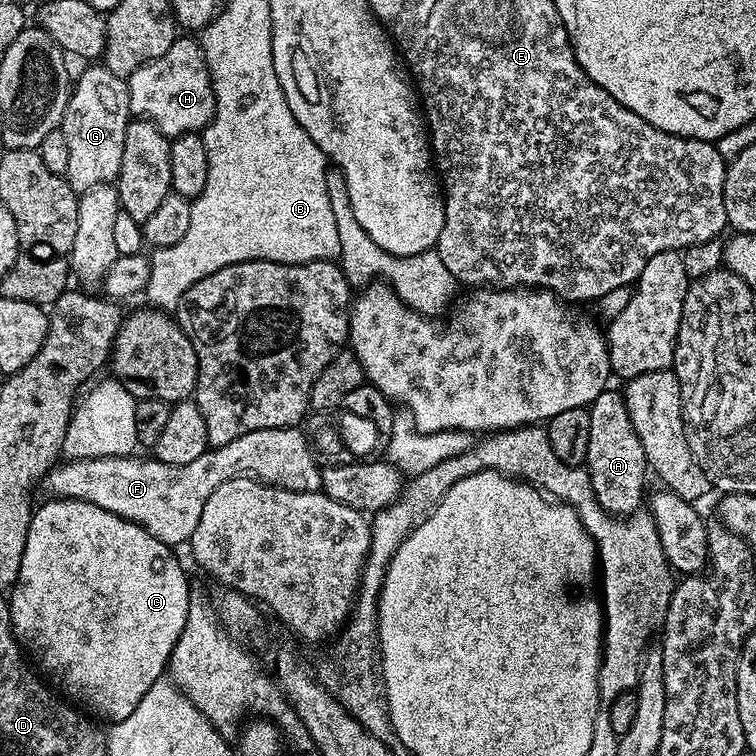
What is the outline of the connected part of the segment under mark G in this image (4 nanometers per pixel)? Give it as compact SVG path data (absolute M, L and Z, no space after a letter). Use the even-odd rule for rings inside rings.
M103 66L85 68L88 69L77 80L75 77L74 87L71 89L68 105L64 111L64 121L61 122L58 129L66 138L66 147L70 154L70 166L66 173L66 179L77 194L99 184L112 184L119 178L122 170L122 146L126 143L126 126L132 116L127 79L114 74Z

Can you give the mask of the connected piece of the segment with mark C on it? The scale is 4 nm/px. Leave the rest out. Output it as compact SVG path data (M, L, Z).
M48 498L45 501L41 508L39 505L32 513L32 521L28 527L28 537L26 538L26 550L22 554L22 566L10 592L12 632L19 640L21 649L33 661L36 659L40 663L41 669L39 668L39 671L57 689L60 687L61 690L59 689L59 691L73 705L79 706L85 713L95 717L97 721L105 722L104 720L108 720L109 725L117 724L126 718L130 718L130 714L134 714L134 706L138 706L138 702L142 702L142 694L146 694L146 690L150 690L150 686L163 677L169 656L185 628L192 589L190 589L183 566L173 554L175 551L169 545L158 541L142 526L135 524L134 521L124 520L118 514L114 514L110 510L102 510L102 506L94 506L90 502L59 498Z

